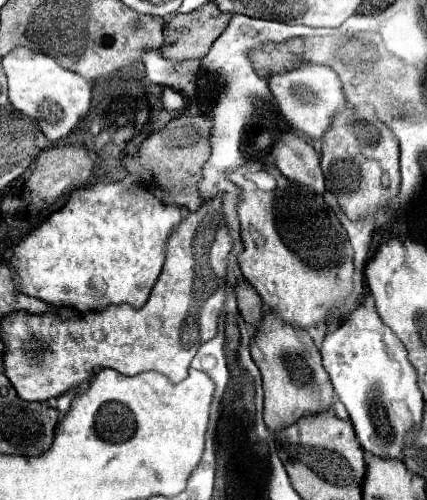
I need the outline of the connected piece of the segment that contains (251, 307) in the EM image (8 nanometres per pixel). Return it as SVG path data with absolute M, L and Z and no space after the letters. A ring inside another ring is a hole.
M237 281L235 297L237 297L237 307L239 307L241 317L255 329L261 321L261 311L263 311L261 297L247 281Z

